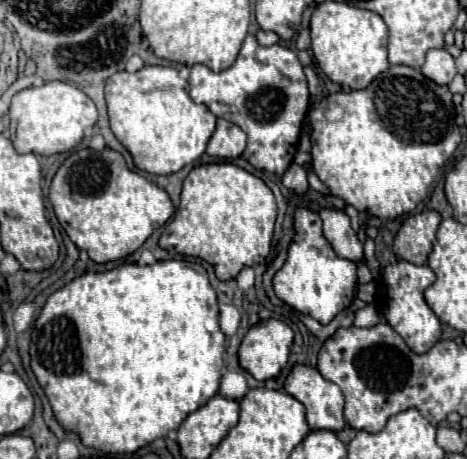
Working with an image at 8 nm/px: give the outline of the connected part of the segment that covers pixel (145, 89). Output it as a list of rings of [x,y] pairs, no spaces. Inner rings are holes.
[[[143,66],[137,72],[117,72],[109,76],[105,84],[105,98],[109,110],[109,122],[115,138],[131,152],[137,168],[149,174],[173,174],[183,166],[195,162],[207,148],[207,142],[215,130],[215,116],[207,106],[195,104],[189,96],[189,84],[171,66]]]

